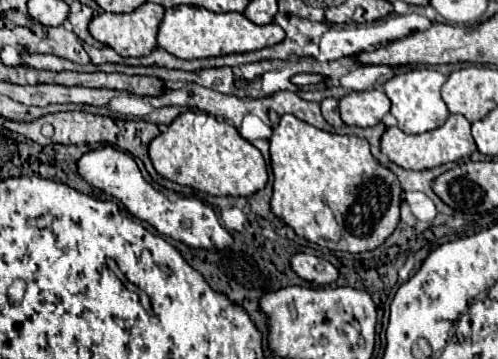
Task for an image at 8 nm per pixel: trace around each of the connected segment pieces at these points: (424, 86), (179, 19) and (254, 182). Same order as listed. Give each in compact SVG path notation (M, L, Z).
M411 69L391 77L383 85L387 97L391 99L391 115L397 119L397 127L401 131L427 133L441 127L447 121L449 111L445 107L445 101L441 99L443 83L445 83L445 77L435 69Z
M177 5L165 11L165 19L159 25L157 43L179 59L221 57L231 53L249 53L263 47L277 45L285 39L285 31L277 23L255 25L241 13L213 13L203 7Z
M201 111L181 113L165 133L149 143L149 157L161 177L209 195L253 195L267 183L267 165L261 151L243 139L231 123Z

